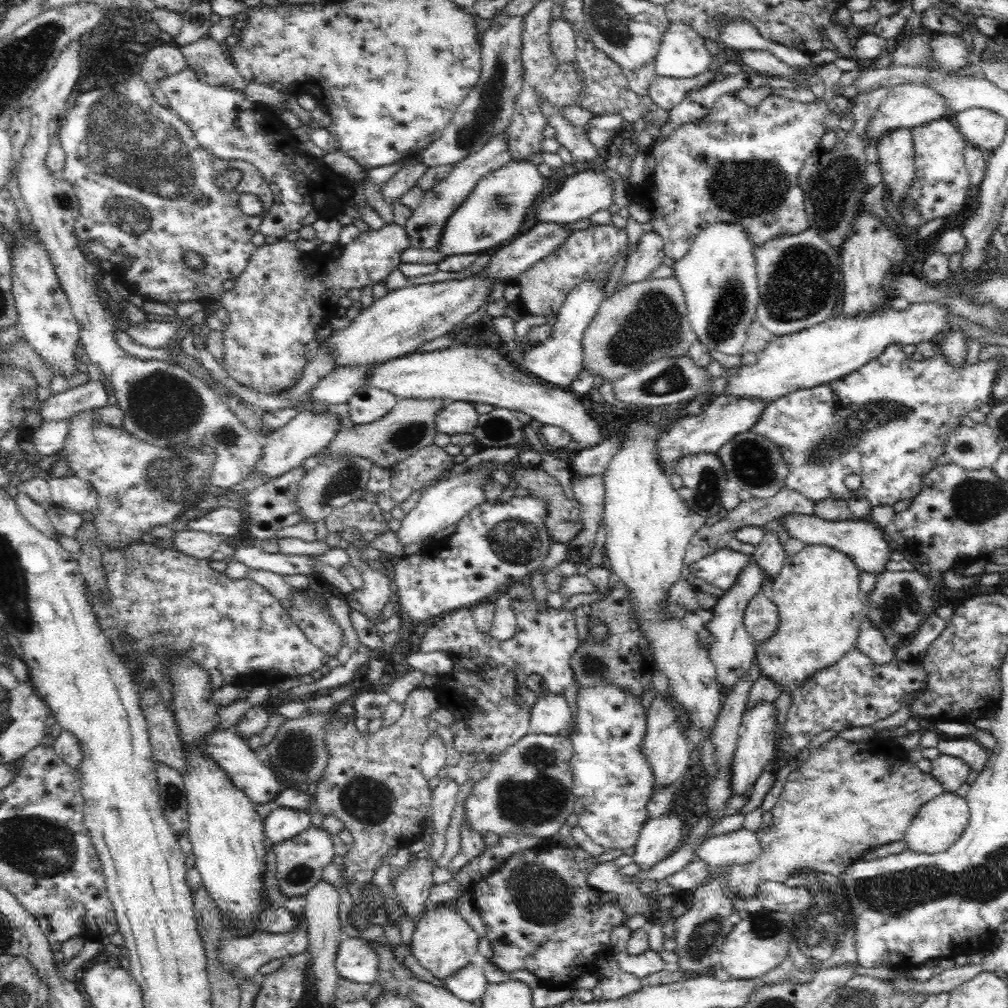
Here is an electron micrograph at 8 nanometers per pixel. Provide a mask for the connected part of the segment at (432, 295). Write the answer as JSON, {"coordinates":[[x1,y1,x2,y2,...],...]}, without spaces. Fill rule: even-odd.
{"coordinates":[[473,275,462,278,462,280,450,280,450,282,436,282,433,284,410,284,393,292,388,291,388,294,383,298,374,300,370,307,361,308,361,314,352,320,352,324,348,328,333,332,330,339,326,340,330,350,334,351,332,357,335,360,335,368,370,363,378,364,415,353,414,350,420,344,448,334,456,324,462,323,463,320,478,311,485,304,485,300,494,284,496,282,493,282,493,280,485,280,485,278]]}

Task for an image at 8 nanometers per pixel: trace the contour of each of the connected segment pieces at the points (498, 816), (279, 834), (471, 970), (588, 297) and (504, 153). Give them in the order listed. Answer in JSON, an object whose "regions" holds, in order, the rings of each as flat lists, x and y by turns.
{"regions":[[[529,732,491,759,490,773,475,784,466,800,463,824,467,822,479,834,492,832,499,837,516,834,551,839,574,812,572,756,574,749,569,738]],[[273,808,263,822,266,840,275,845,290,840,311,826,311,819,303,809]],[[479,960,468,963,464,968,456,970,452,976,444,979,445,988,461,1001,472,1003,481,999,489,985,484,975,486,971,480,965]],[[584,280,566,296,561,310,557,313,556,324,552,326,552,334,541,345,534,346,530,351,525,352,524,366,534,379,549,386,569,390,572,380,583,369,584,332,605,299,606,284,603,280]],[[505,130,502,134,498,134,496,138,488,140,478,152,465,156,464,160,453,165,452,172,445,176,438,184,435,184,432,189,427,189,423,195,423,199,418,207,413,210,411,217,405,224,406,232,408,233,412,248,431,248,435,250,440,246,440,238,446,226,446,220,456,212,457,208,466,198,476,183,489,172,502,168,505,164,512,162,510,151,508,150,507,142,505,141]]]}

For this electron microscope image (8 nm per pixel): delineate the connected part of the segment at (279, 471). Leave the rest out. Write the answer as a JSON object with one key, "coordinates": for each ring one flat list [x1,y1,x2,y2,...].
{"coordinates":[[300,412,296,414,286,426,276,429,269,434,262,446,262,456,260,460,256,460,256,468,252,470,254,475,266,476,270,480,282,476,289,470,302,466,302,462,310,456,316,456,318,452,322,452,322,448,326,448,338,431,342,428,341,421,336,414,323,414,323,412]]}

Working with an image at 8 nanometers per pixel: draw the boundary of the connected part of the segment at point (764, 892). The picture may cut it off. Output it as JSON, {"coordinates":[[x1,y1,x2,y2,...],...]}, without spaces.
{"coordinates":[[762,882,756,892,764,909,795,913,812,904,811,895,802,887,789,888,785,883]]}

